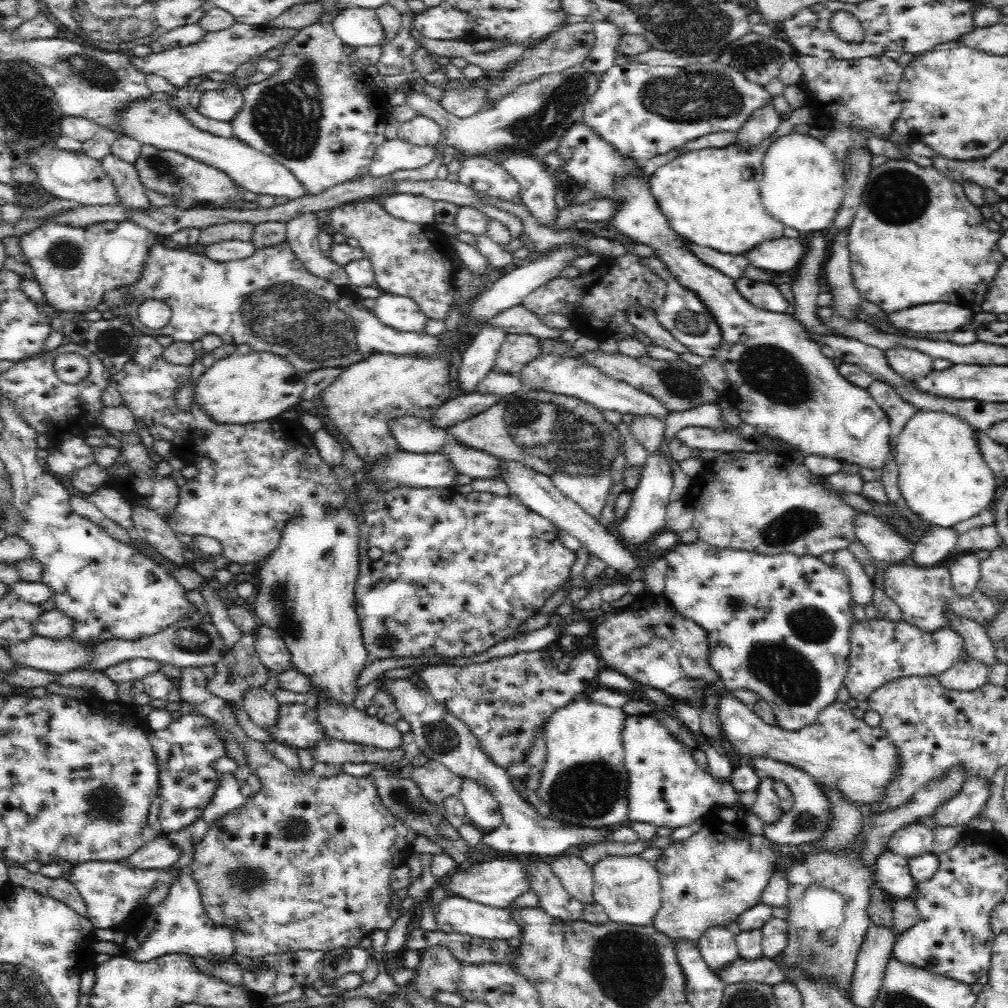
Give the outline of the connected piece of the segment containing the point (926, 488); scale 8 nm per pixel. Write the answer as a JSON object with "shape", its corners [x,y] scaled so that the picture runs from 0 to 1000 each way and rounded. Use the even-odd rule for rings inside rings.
{"shape":[[[910,407],[891,432],[891,485],[905,508],[927,523],[942,524],[968,512],[988,495],[988,475],[973,452],[968,427],[940,409]]]}

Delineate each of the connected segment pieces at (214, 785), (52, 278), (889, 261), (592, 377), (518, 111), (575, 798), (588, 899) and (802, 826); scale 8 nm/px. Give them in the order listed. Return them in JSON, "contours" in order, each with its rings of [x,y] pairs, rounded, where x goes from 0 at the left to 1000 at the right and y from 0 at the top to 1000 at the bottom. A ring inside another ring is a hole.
{"contours":[[[[195,708],[181,710],[172,715],[165,724],[149,725],[148,732],[158,760],[158,788],[160,797],[158,815],[164,826],[177,825],[188,819],[194,812],[201,810],[202,803],[209,798],[214,784],[218,781],[218,767],[210,760],[216,752],[224,750],[222,734],[213,718],[206,712]],[[179,740],[183,762],[173,765],[167,762],[169,746]]],[[[44,220],[20,237],[20,245],[32,265],[42,291],[57,310],[95,309],[107,288],[139,278],[149,246],[159,240],[151,229],[133,220],[99,220],[87,226],[72,226],[58,220]]],[[[899,158],[881,159],[880,161],[865,167],[861,176],[860,186],[854,196],[854,204],[850,207],[847,219],[841,227],[841,247],[843,248],[844,271],[850,289],[854,296],[867,300],[879,312],[887,312],[899,306],[907,306],[915,302],[929,302],[938,300],[955,305],[963,305],[965,302],[976,300],[977,290],[986,276],[992,262],[998,256],[992,251],[989,241],[995,234],[998,222],[990,222],[980,219],[974,214],[972,206],[966,204],[957,193],[955,185],[944,180],[944,177],[933,174],[926,165],[914,166],[906,160]]],[[[536,350],[517,365],[515,376],[521,386],[538,387],[554,392],[566,393],[587,401],[587,403],[596,408],[610,407],[615,411],[625,410],[628,413],[647,412],[657,416],[657,418],[662,409],[665,408],[651,394],[629,385],[618,377],[611,377],[601,372],[595,366],[583,362],[579,356]]],[[[576,63],[569,64],[558,71],[545,72],[534,78],[513,85],[510,90],[493,99],[486,107],[473,111],[464,117],[456,117],[442,110],[436,101],[431,101],[423,92],[404,88],[402,102],[409,106],[413,113],[423,115],[437,124],[437,143],[451,147],[464,155],[487,155],[498,151],[520,152],[528,156],[539,158],[544,151],[550,151],[565,123],[577,119],[579,103],[591,91],[595,76],[583,71]]],[[[579,692],[555,702],[543,713],[539,725],[542,754],[534,784],[543,810],[585,821],[608,821],[623,815],[624,776],[617,739],[621,712],[617,703]]],[[[555,849],[546,859],[567,890],[581,897],[590,895],[587,860],[584,857],[575,850]]],[[[757,750],[744,752],[742,758],[752,765],[753,768],[778,775],[789,793],[786,804],[779,806],[772,815],[762,818],[750,818],[746,816],[748,822],[754,824],[766,836],[786,838],[789,840],[812,833],[812,831],[821,823],[821,817],[825,817],[823,794],[818,790],[816,784],[811,780],[811,776],[803,770],[803,768],[783,758],[776,758],[767,752],[758,752]]]]}

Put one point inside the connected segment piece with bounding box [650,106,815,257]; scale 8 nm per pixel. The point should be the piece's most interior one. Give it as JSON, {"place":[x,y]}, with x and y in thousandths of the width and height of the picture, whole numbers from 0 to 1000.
{"place":[705,195]}

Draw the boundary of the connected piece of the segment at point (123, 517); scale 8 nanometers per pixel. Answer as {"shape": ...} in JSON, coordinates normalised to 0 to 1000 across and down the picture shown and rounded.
{"shape":[[[101,483],[88,491],[93,499],[109,516],[128,528],[131,526],[131,500],[118,486]]]}

